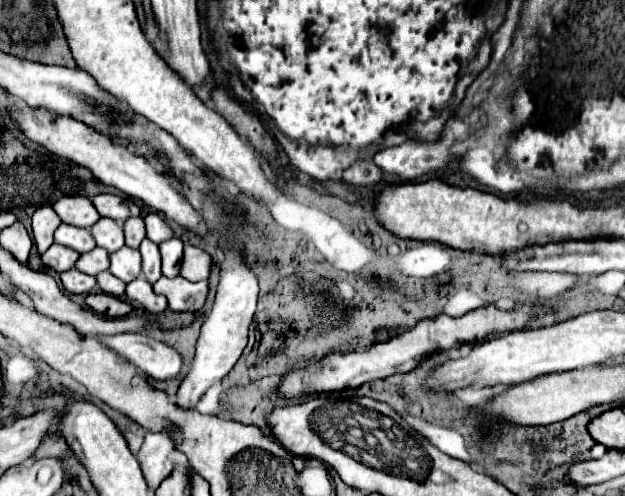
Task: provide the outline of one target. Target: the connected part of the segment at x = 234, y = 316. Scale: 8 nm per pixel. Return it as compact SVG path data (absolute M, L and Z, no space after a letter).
M228 249L226 261L222 263L222 271L220 271L220 285L218 285L214 307L210 315L204 319L202 333L196 345L196 357L190 373L186 375L186 379L182 381L176 393L176 405L180 405L182 409L196 407L202 395L216 381L222 381L224 375L232 371L232 367L236 365L248 343L248 325L252 323L252 315L256 311L256 299L258 299L258 281L250 271L250 267L246 265L246 257L234 249Z

